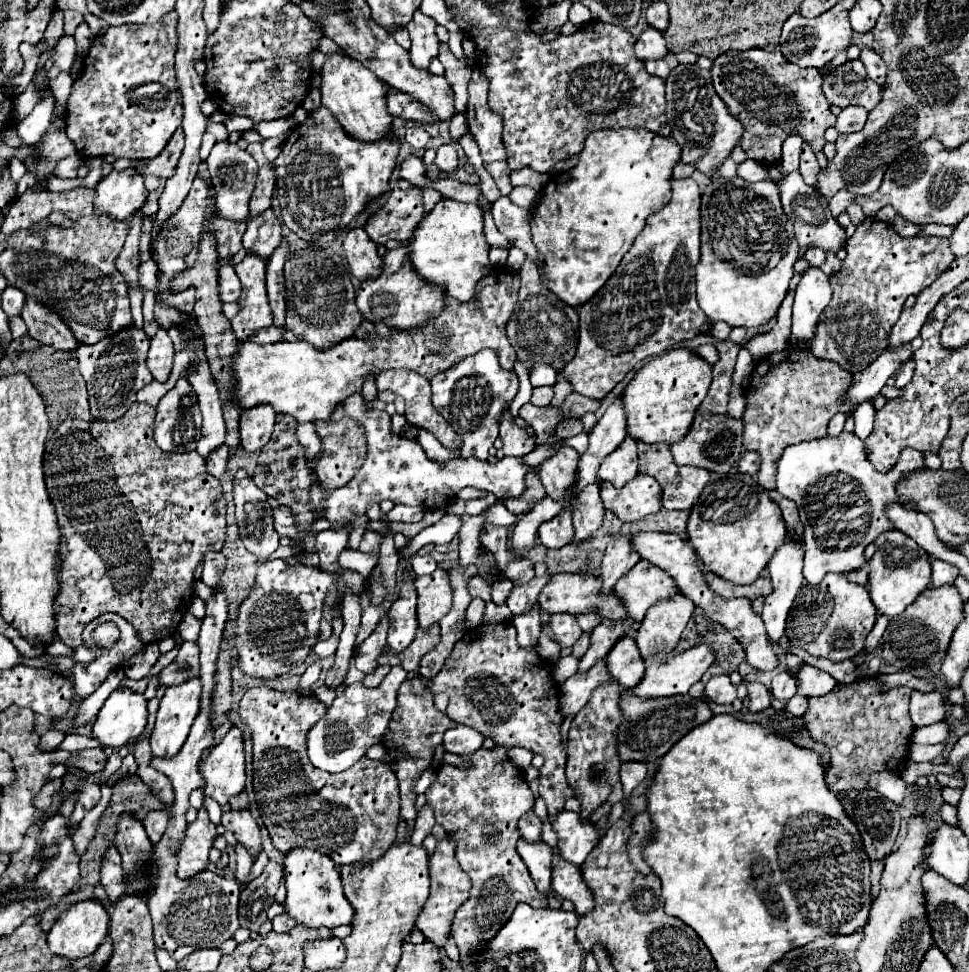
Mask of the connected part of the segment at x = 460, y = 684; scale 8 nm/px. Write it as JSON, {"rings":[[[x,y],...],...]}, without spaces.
{"rings":[[[510,621],[486,623],[476,629],[468,629],[464,633],[464,637],[454,645],[454,651],[446,659],[440,675],[432,679],[428,689],[432,691],[432,695],[448,693],[450,703],[448,703],[446,715],[452,721],[474,727],[476,731],[480,731],[484,737],[490,737],[500,747],[508,747],[508,749],[524,747],[544,757],[542,783],[538,787],[538,793],[546,803],[548,821],[552,823],[554,815],[558,815],[558,811],[564,809],[566,799],[574,797],[574,789],[568,785],[568,779],[564,773],[566,759],[568,759],[568,755],[562,749],[562,735],[560,735],[560,725],[564,717],[558,711],[558,683],[554,683],[550,671],[552,671],[552,665],[544,663],[536,651],[526,651],[518,647],[516,631]]]}

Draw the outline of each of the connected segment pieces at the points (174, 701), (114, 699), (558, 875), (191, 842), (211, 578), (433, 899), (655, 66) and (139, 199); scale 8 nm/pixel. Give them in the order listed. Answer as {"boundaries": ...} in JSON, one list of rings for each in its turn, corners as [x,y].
{"boundaries":[[[[196,673],[194,679],[186,681],[184,685],[166,689],[166,695],[160,701],[156,725],[154,725],[152,737],[150,737],[154,757],[174,757],[182,749],[182,745],[188,737],[188,731],[190,731],[196,715],[200,713],[200,695],[202,695],[202,683],[198,679],[198,673]]],[[[118,687],[108,699],[106,703],[102,705],[100,713],[98,713],[98,719],[94,723],[94,737],[104,745],[104,747],[114,747],[114,749],[120,749],[124,747],[130,739],[136,739],[142,729],[146,727],[148,723],[148,699],[144,695],[138,695],[134,693],[132,689],[128,687]]],[[[560,861],[552,871],[552,889],[570,899],[576,905],[578,915],[586,915],[594,909],[594,897],[586,881],[582,879],[582,871],[578,865],[570,865],[568,861]]],[[[204,809],[198,811],[198,819],[188,825],[184,843],[178,851],[178,877],[190,879],[208,867],[208,855],[214,847],[216,827],[210,823],[208,813]]],[[[210,551],[204,555],[202,559],[202,581],[208,585],[208,587],[216,587],[220,583],[220,571],[224,569],[226,565],[226,557],[222,553],[216,553],[216,551]]],[[[450,837],[438,841],[436,853],[430,857],[430,879],[432,879],[432,889],[430,889],[430,897],[426,899],[422,913],[416,921],[416,927],[426,935],[428,941],[432,941],[436,947],[444,947],[448,935],[450,935],[450,927],[454,921],[454,915],[458,911],[458,907],[462,903],[466,903],[466,899],[470,897],[470,877],[466,875],[466,871],[460,867],[460,863],[456,861],[454,855],[454,841]]],[[[670,53],[666,59],[658,59],[658,61],[646,61],[646,71],[650,75],[658,75],[660,79],[666,79],[666,75],[670,75],[672,67],[676,67],[678,61],[676,61],[676,55]]],[[[122,169],[102,179],[96,187],[96,195],[96,213],[110,213],[110,217],[122,221],[146,203],[148,189],[136,169]]]]}

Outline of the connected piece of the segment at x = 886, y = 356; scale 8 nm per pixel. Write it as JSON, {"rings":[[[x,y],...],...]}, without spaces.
{"rings":[[[910,343],[896,347],[894,351],[890,349],[882,351],[882,355],[868,369],[854,373],[852,387],[848,391],[848,403],[854,405],[854,403],[862,403],[862,401],[870,401],[878,397],[886,381],[894,377],[900,365],[904,365],[912,355],[914,355],[914,349]]]}

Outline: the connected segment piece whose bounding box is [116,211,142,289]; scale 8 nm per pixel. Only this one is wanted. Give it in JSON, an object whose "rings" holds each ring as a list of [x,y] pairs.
{"rings":[[[134,213],[130,217],[130,233],[126,237],[124,249],[118,255],[118,271],[122,273],[124,281],[130,285],[134,283],[134,287],[140,289],[138,283],[138,265],[140,265],[140,251],[138,251],[138,241],[140,241],[140,225],[142,225],[142,213]]]}

